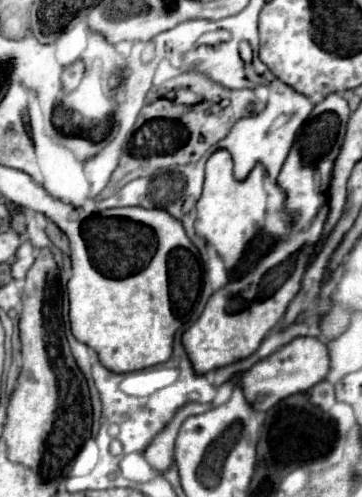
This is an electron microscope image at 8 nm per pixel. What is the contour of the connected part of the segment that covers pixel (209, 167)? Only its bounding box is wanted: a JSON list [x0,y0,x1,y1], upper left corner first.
[195,149,267,271]

